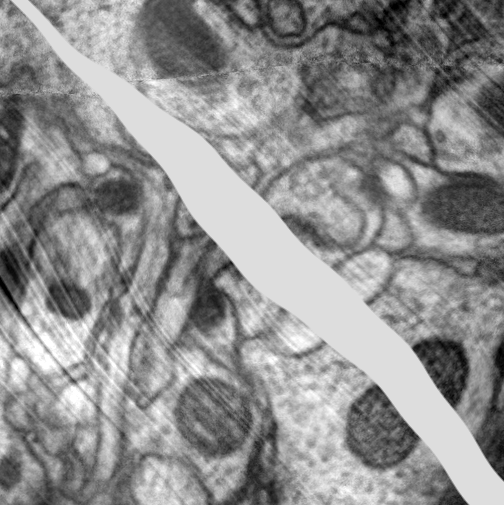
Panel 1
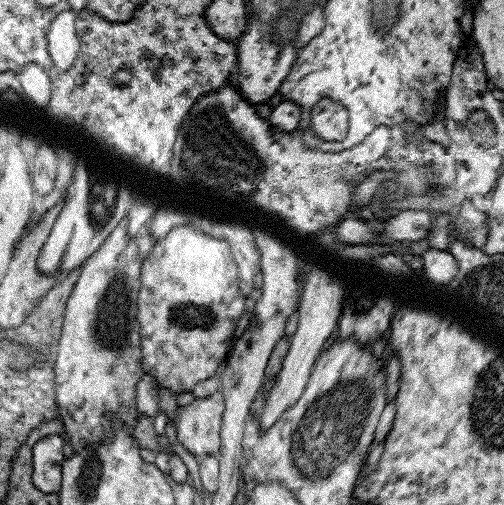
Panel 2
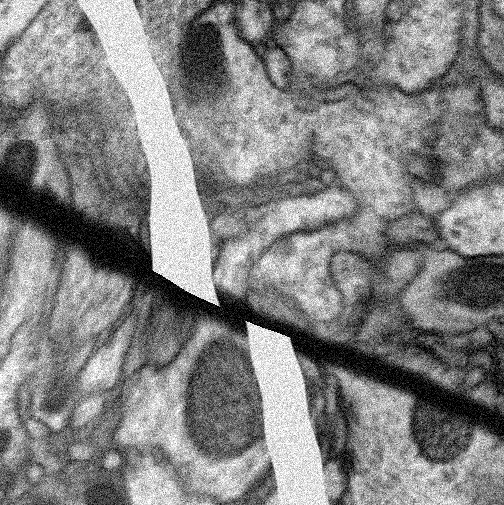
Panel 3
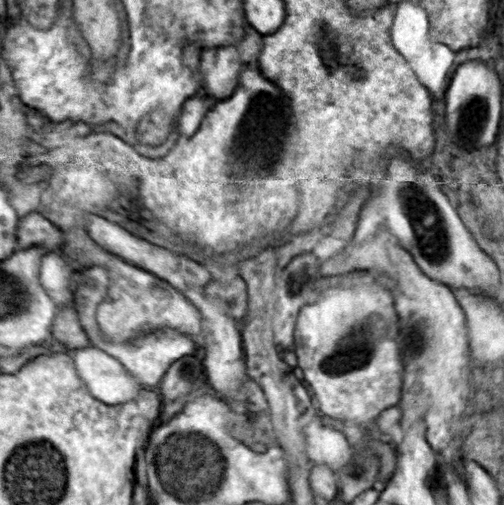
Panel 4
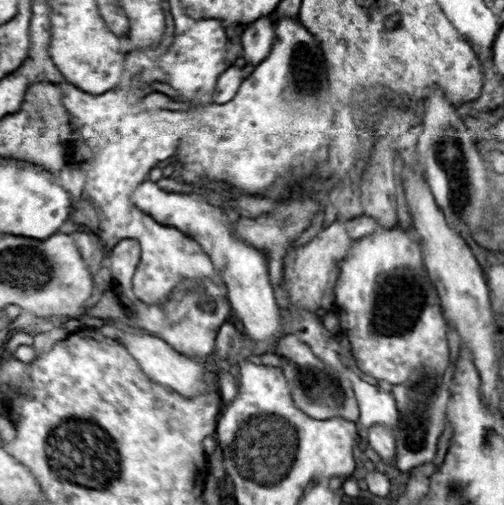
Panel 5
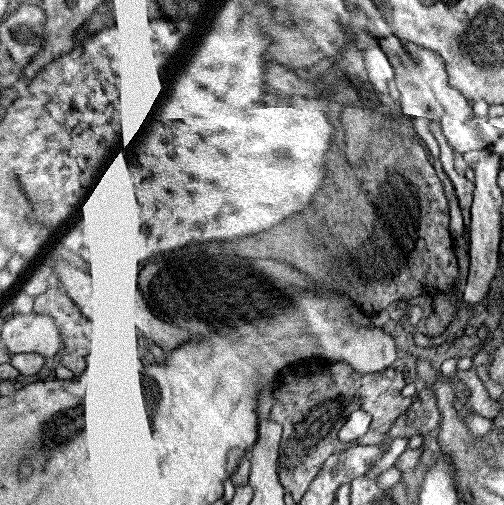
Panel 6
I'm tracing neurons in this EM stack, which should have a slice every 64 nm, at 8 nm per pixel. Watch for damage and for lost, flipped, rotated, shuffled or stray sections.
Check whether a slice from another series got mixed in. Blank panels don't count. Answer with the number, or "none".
6

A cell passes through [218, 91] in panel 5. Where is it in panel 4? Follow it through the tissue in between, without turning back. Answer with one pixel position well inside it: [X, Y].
[190, 117]

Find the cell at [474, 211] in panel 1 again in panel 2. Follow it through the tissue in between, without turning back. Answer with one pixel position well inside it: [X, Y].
[495, 301]

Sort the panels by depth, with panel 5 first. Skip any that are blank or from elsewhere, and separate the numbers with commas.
5, 3, 4, 1, 2

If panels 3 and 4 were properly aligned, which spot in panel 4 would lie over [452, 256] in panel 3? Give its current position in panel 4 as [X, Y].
[9, 260]

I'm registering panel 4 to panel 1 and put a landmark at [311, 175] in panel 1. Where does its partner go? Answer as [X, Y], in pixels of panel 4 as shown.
[147, 287]

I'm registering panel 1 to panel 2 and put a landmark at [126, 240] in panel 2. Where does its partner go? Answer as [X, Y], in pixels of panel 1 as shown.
[18, 216]

